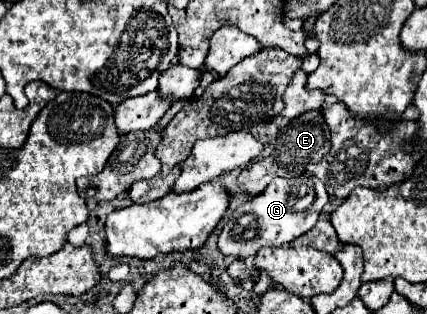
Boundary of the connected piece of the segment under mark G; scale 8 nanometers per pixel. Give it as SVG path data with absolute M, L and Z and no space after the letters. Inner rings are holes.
M276 177L264 193L252 197L244 205L240 205L224 225L220 237L218 237L218 251L226 257L236 259L248 259L258 253L262 247L282 247L298 239L300 235L308 233L322 213L324 205L328 203L328 193L324 183L318 177L296 177L296 179L282 179ZM246 229L258 229L254 239L240 241L240 235Z

